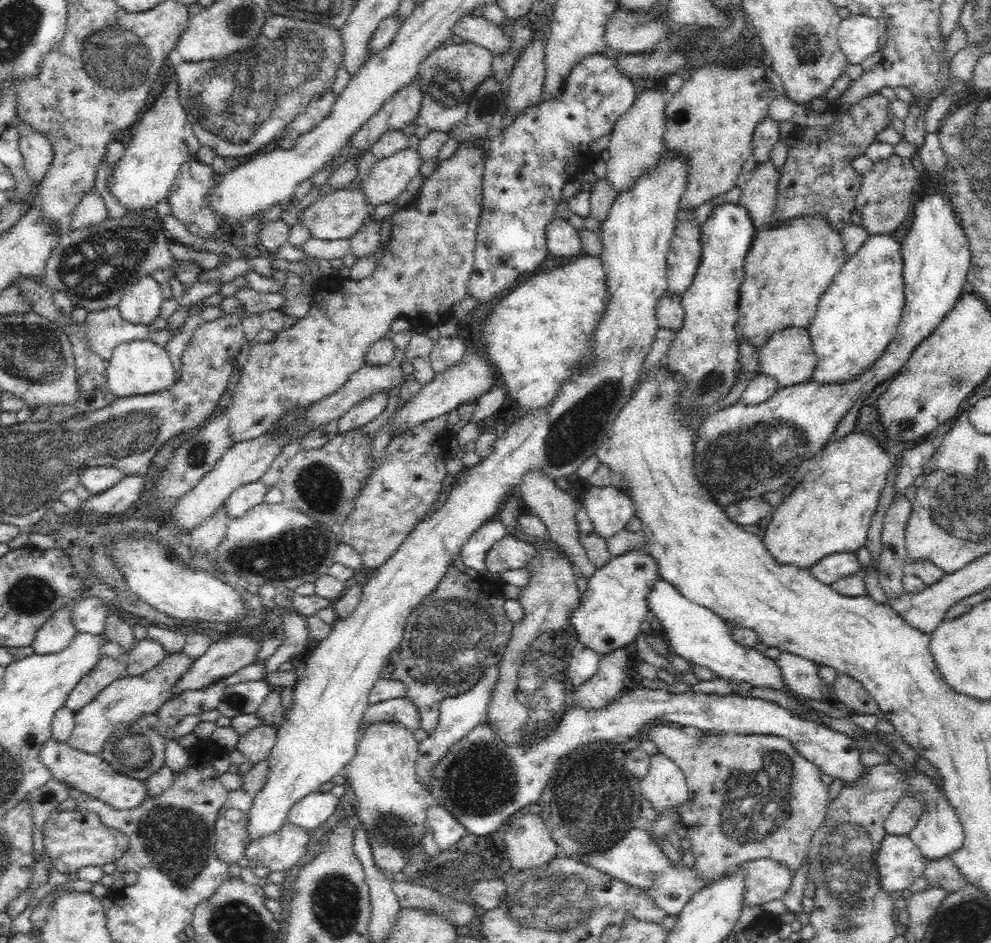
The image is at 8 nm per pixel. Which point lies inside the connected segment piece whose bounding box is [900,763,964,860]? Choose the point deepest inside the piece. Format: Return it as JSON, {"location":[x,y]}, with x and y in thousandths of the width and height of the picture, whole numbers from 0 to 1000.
{"location":[947,882]}

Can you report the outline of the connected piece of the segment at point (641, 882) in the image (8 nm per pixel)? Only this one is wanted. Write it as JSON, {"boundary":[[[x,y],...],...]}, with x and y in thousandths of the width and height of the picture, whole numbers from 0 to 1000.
{"boundary":[[[645,876],[634,880],[629,890],[618,895],[612,902],[583,907],[582,911],[610,925],[612,928],[616,928],[620,932],[629,933],[632,937],[643,940],[662,958],[663,962],[666,962],[677,972],[683,970],[690,959],[702,946],[706,945],[706,942],[710,942],[715,936],[720,935],[723,931],[729,931],[729,929],[706,931],[700,923],[696,923],[694,919],[683,920],[678,917],[665,896],[656,890],[656,885],[650,881],[650,878]]]}

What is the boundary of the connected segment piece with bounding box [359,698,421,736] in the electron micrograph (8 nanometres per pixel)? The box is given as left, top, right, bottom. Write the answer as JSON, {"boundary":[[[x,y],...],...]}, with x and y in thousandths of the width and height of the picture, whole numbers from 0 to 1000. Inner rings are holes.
{"boundary":[[[401,740],[373,748],[364,764],[362,780],[375,767],[401,766],[418,777],[425,772],[425,757],[412,740]]]}

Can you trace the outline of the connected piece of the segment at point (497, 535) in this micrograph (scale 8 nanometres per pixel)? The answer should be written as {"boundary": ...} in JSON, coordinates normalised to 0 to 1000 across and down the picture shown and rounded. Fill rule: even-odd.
{"boundary":[[[493,552],[482,563],[478,564],[473,573],[468,575],[464,587],[470,601],[478,602],[486,613],[493,612],[490,601],[490,590],[499,579],[501,575],[517,566],[512,555]]]}

